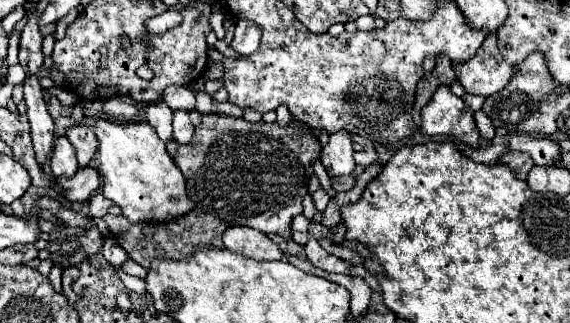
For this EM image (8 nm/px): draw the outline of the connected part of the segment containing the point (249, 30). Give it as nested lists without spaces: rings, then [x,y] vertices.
[[[240,19],[240,21],[236,21],[236,31],[234,31],[234,39],[232,39],[230,47],[238,55],[248,55],[248,53],[254,53],[254,49],[258,49],[260,37],[262,37],[262,31],[258,29],[258,25]]]

